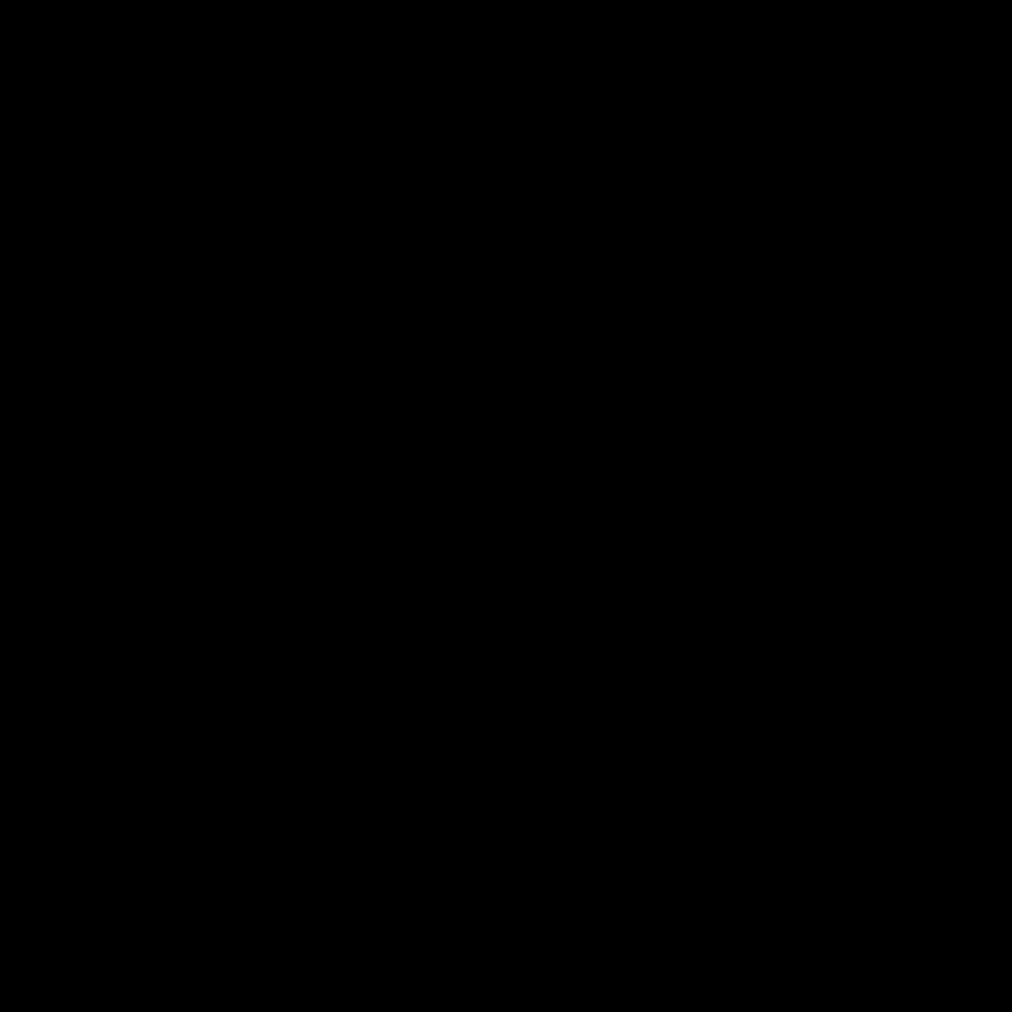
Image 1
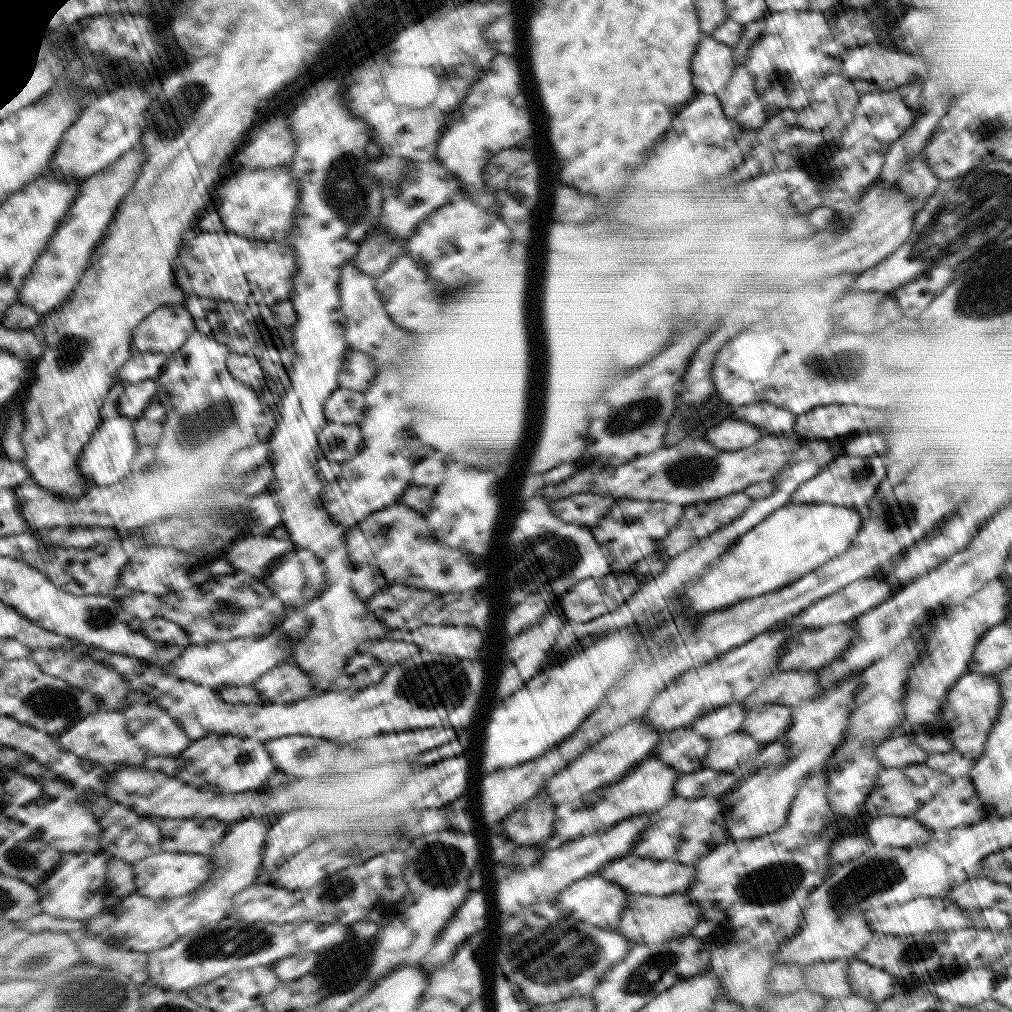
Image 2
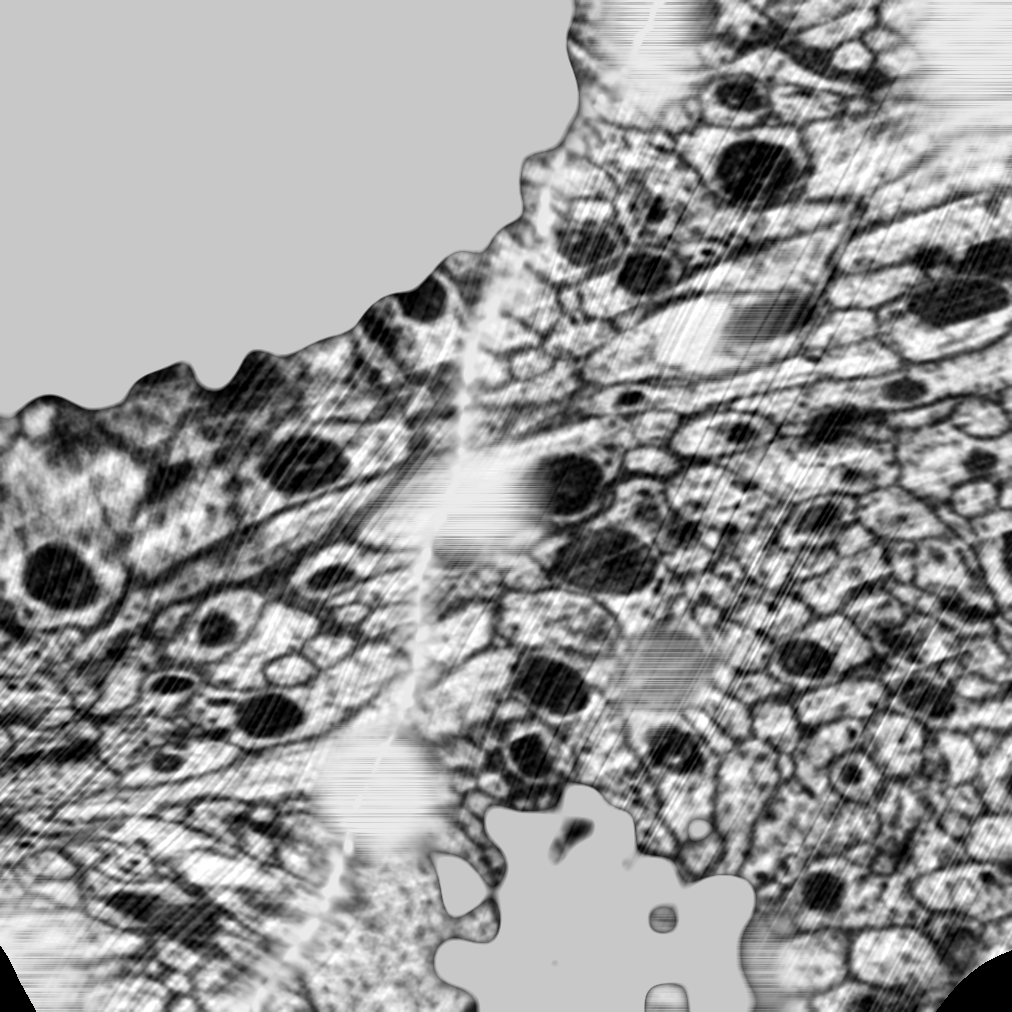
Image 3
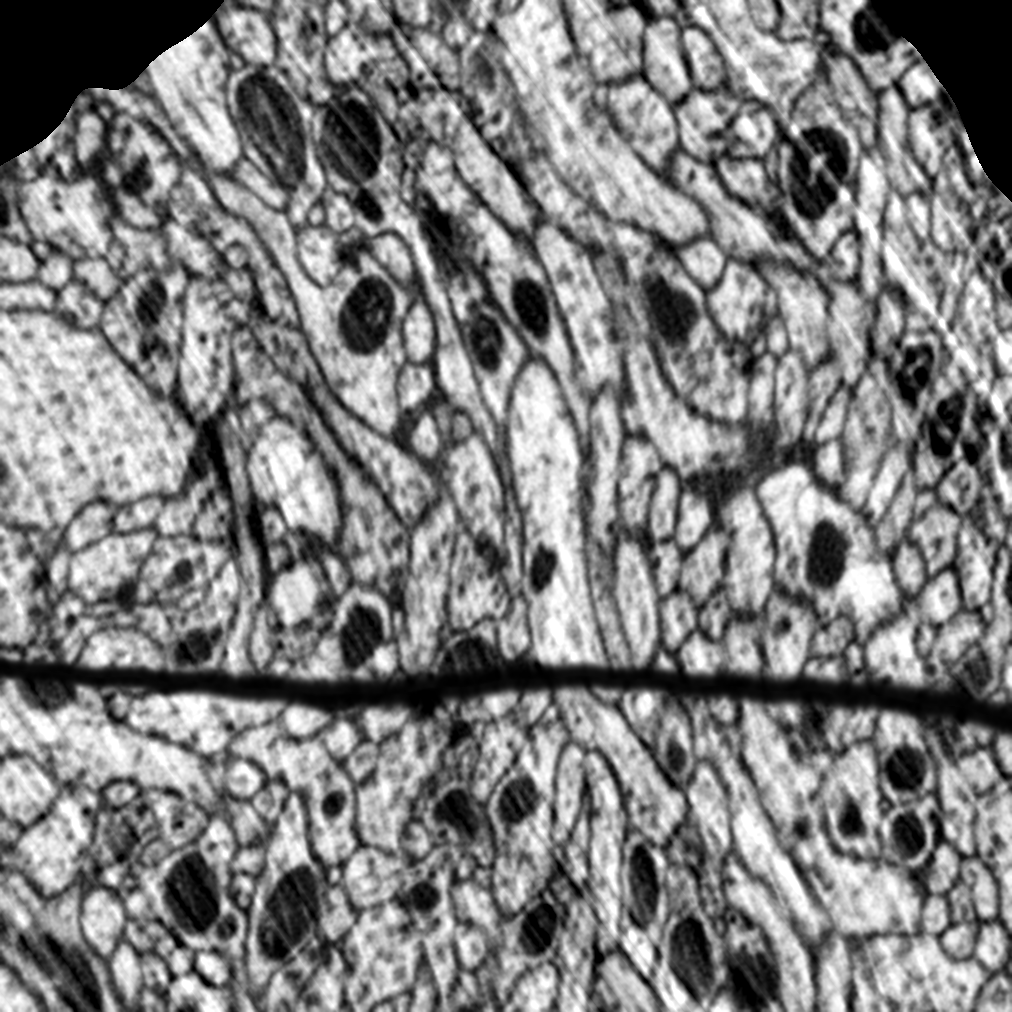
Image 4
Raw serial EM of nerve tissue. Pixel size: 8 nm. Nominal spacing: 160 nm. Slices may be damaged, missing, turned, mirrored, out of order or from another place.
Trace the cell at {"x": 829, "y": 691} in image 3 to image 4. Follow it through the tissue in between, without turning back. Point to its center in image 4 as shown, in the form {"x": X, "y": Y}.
{"x": 269, "y": 800}

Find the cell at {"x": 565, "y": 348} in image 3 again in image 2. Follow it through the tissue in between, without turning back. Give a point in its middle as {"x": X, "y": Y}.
{"x": 684, "y": 749}

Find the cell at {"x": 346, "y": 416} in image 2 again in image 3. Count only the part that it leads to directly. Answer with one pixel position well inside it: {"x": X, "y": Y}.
{"x": 776, "y": 722}

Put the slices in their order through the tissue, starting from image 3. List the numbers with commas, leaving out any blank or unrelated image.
3, 4, 2

